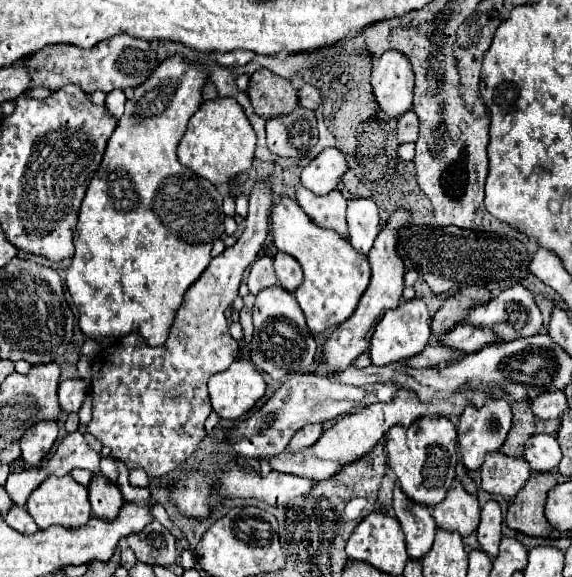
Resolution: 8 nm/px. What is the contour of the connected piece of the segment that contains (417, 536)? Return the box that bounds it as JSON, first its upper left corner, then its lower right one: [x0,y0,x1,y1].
[392,488,436,558]

